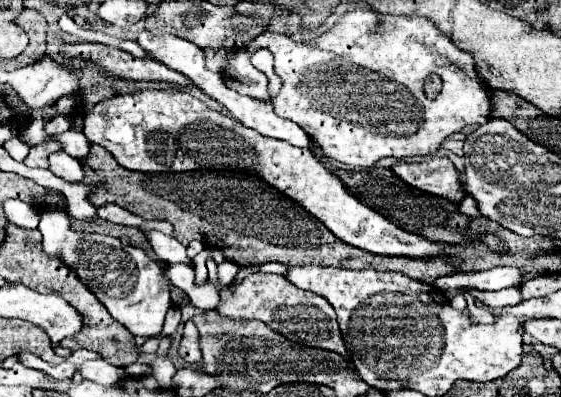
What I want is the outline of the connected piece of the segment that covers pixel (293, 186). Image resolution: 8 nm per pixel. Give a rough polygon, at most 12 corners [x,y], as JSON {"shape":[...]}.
{"shape":[[137,90],[85,116],[127,170],[247,170],[343,242],[443,258],[355,198],[309,148],[183,90]]}

